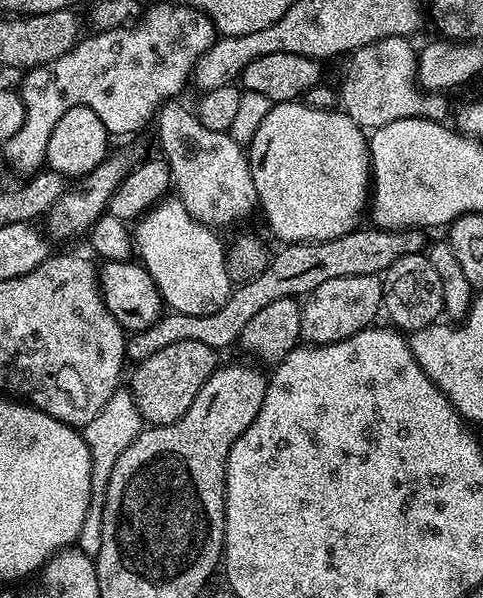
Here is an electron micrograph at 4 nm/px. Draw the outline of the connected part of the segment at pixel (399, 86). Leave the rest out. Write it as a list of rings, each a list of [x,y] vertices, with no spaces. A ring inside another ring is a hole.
[[[408,37],[380,38],[371,44],[352,51],[345,70],[345,79],[341,82],[340,109],[355,124],[372,132],[380,126],[391,124],[404,118],[429,118],[432,122],[441,122],[450,117],[451,106],[444,93],[426,92],[417,81],[418,51]]]

